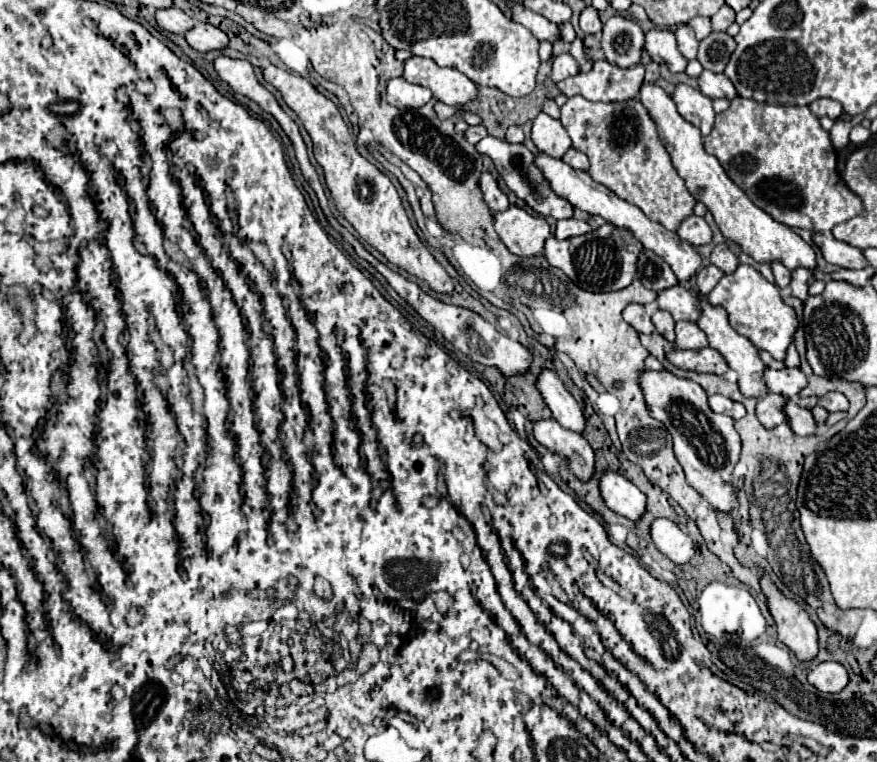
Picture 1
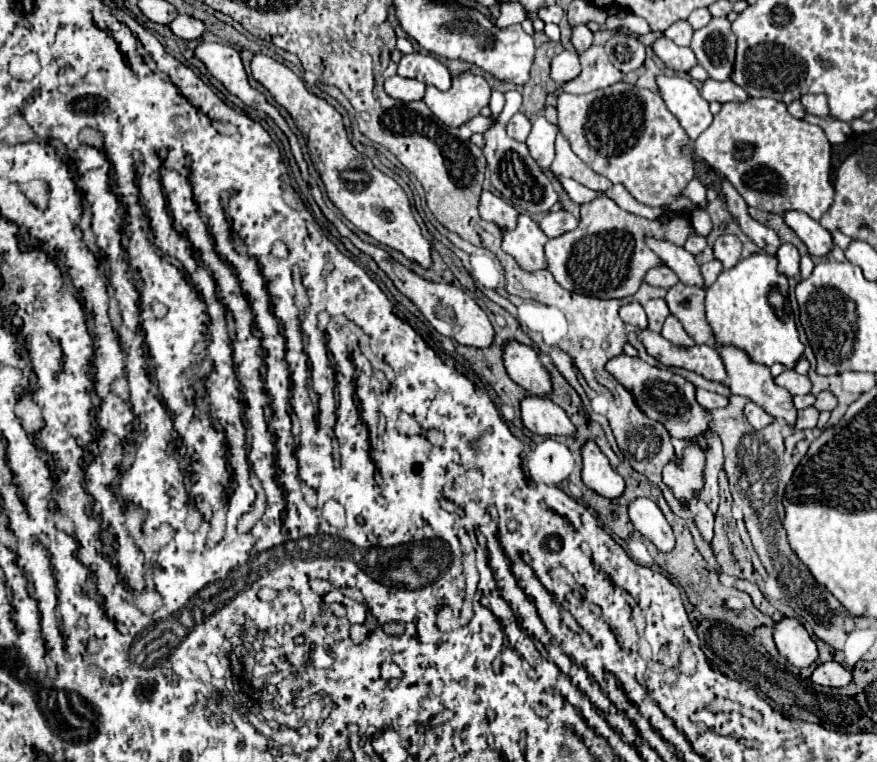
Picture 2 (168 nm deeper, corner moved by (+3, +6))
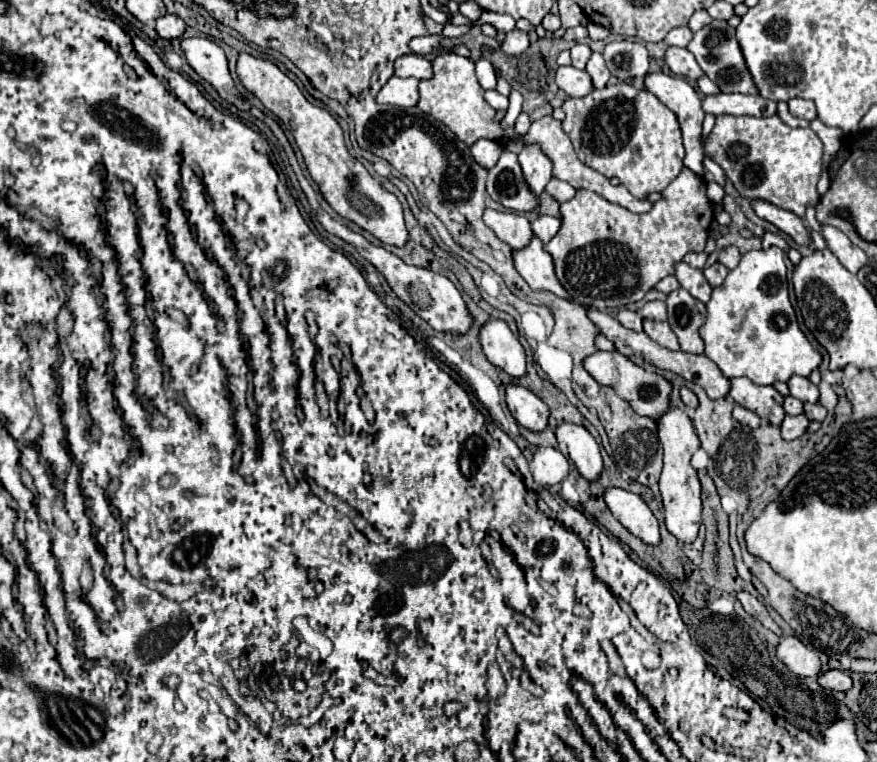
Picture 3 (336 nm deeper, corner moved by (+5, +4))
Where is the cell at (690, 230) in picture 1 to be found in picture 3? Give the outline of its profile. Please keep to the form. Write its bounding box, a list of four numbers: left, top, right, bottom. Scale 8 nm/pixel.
[684,252,706,270]

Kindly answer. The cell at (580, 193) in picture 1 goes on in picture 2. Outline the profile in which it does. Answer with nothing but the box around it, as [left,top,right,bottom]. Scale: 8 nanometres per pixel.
[646,238,702,286]

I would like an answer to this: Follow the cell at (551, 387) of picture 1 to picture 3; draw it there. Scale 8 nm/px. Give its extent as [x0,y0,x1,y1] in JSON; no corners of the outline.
[478,318,526,378]

